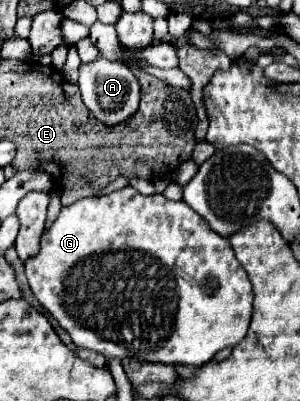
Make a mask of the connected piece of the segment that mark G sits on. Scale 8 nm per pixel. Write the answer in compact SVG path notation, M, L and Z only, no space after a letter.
M132 186L114 190L106 196L80 198L74 204L64 206L60 210L58 218L54 220L54 224L42 232L40 250L38 250L38 254L30 256L30 260L24 262L24 270L26 270L26 278L28 278L28 284L30 284L36 300L44 306L44 310L48 310L58 320L58 324L70 334L72 342L80 348L90 348L90 350L104 354L106 360L136 358L136 360L144 360L144 362L204 366L206 362L212 360L212 356L218 350L238 346L244 340L244 336L250 328L250 320L252 320L252 302L254 302L252 284L248 280L246 270L236 260L228 238L218 236L202 216L198 216L194 210L190 210L186 206L186 202L172 202L162 194L144 196L144 194L138 194Z

